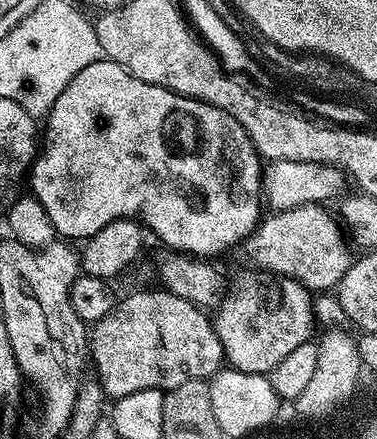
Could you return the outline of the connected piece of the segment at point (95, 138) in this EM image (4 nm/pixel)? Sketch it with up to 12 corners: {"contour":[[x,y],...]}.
{"contour":[[87,64],[27,178],[65,240],[213,260],[263,217],[227,112]]}

